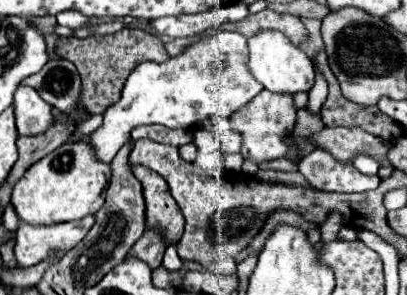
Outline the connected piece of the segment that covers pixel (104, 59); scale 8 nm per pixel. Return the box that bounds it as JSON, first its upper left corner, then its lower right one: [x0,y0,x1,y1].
[57,29,169,113]

